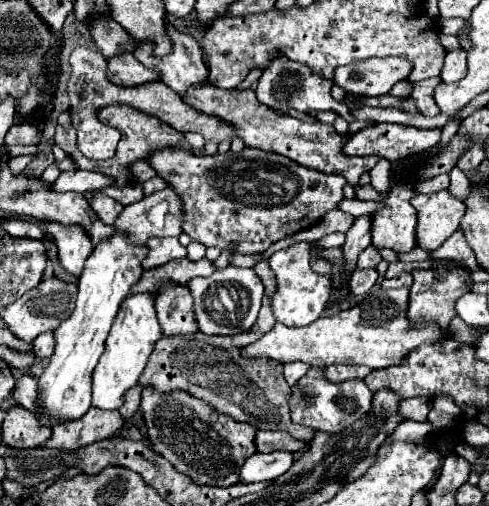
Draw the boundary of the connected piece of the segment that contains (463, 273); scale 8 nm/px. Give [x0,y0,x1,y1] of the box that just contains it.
[409,259,471,329]

